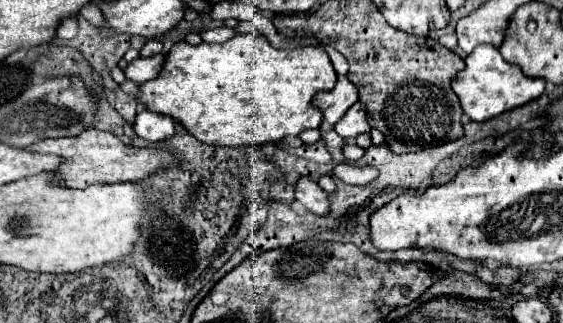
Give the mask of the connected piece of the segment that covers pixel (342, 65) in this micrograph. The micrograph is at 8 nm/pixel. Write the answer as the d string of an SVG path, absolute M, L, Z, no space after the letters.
M322 46L322 47L328 53L328 56L332 61L336 73L339 76L347 75L349 65L346 58L341 53L339 53L338 51L336 51L334 48L330 46Z

